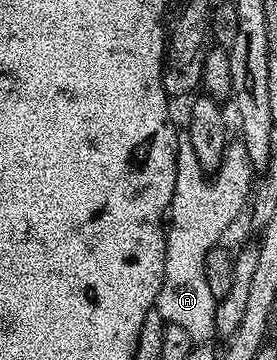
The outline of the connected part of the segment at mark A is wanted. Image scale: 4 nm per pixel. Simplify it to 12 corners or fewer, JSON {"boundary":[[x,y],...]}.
{"boundary":[[241,141],[203,174],[178,142],[155,310],[194,344],[217,335],[205,258],[246,210]]}

